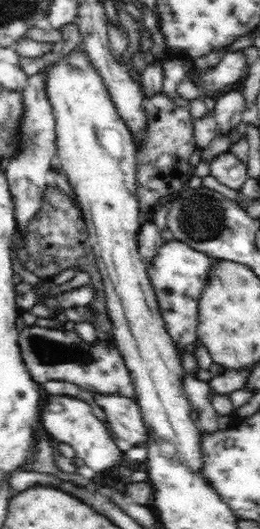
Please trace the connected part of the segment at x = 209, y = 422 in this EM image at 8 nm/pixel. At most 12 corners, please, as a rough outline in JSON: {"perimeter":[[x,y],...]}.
{"perimeter":[[184,375],[184,392],[199,428],[217,431],[211,386],[195,375]]}

